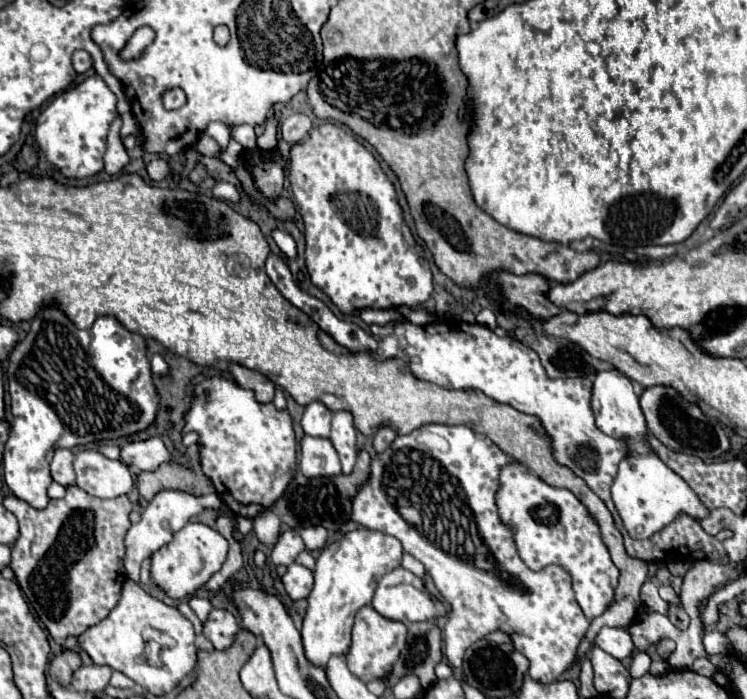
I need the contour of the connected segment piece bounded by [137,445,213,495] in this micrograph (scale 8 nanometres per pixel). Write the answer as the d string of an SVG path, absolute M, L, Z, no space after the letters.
M197 445L189 447L189 461L191 467L185 467L183 463L173 463L173 465L161 465L161 469L157 471L139 473L137 489L177 489L191 495L211 493L213 485L201 471Z

